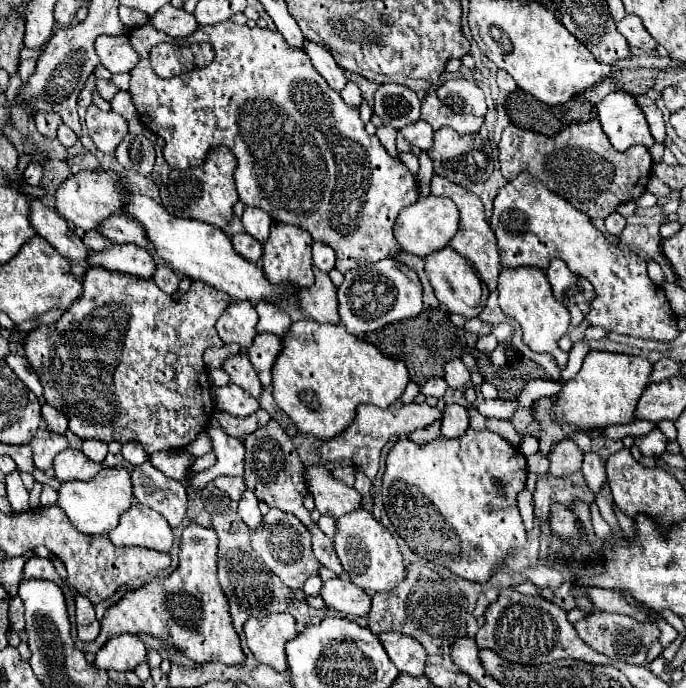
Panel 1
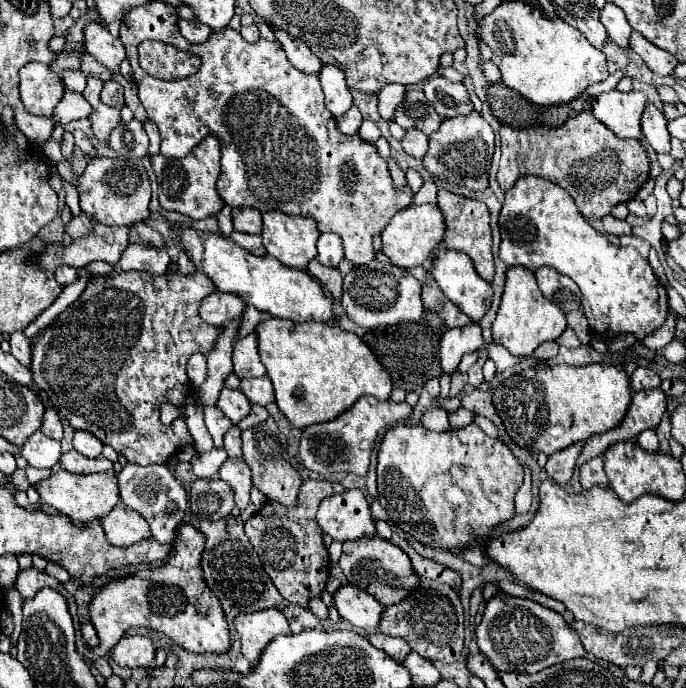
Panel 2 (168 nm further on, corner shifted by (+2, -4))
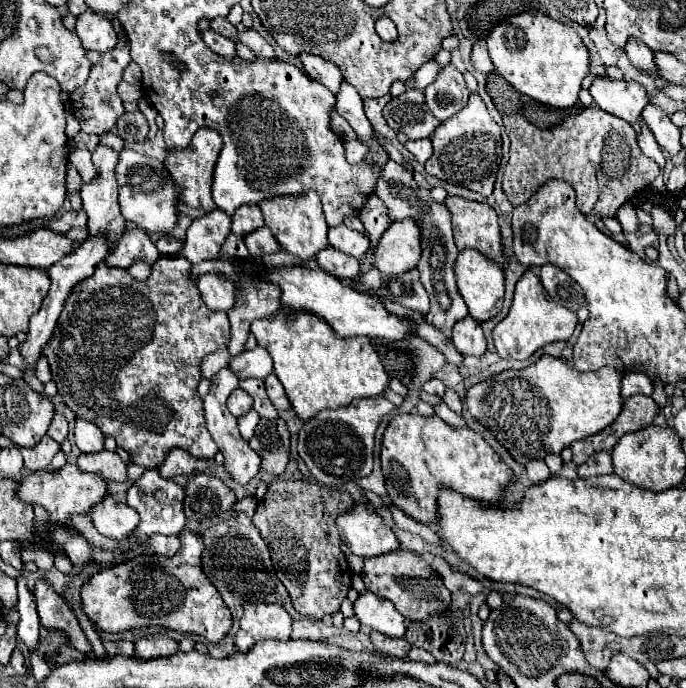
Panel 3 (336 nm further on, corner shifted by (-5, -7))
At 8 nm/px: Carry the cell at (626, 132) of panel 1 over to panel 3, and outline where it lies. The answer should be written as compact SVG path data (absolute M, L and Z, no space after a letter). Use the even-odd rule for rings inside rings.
M596 76L590 86L590 94L602 110L620 116L630 124L636 124L640 120L640 114L648 104L648 94L642 84L608 76Z

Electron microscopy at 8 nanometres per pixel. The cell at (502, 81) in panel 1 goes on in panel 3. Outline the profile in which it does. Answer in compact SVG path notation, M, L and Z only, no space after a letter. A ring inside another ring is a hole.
M478 40L472 48L472 64L476 70L480 70L482 74L490 74L494 72L492 68L492 60L488 56L488 48L486 48L486 42L484 40Z

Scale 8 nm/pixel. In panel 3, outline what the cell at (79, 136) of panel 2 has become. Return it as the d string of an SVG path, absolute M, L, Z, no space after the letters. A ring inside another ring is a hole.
M114 132L102 134L100 142L104 142L104 146L112 146L116 152L122 152L122 148L124 148L124 140L118 134L114 134Z

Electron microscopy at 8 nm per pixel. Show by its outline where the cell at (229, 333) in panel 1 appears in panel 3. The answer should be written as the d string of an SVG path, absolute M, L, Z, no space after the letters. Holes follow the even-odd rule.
M200 274L196 278L196 288L204 298L204 304L210 310L224 310L228 312L234 302L234 286L226 274Z

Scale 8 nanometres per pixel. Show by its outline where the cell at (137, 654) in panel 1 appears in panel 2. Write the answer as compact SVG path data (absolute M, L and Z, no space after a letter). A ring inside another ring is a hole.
M133 635L133 637L123 637L113 649L111 649L111 659L129 669L145 669L155 657L153 641L143 635Z

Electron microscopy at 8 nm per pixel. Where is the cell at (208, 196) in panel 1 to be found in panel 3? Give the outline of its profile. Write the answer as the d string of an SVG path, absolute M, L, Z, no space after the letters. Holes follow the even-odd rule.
M198 128L196 136L192 138L190 146L186 148L176 148L176 150L166 150L166 168L172 174L174 182L178 186L184 188L184 192L180 194L180 202L192 206L192 208L202 208L204 212L210 212L216 208L216 204L212 202L210 196L210 186L212 186L212 176L214 176L214 166L216 166L216 158L222 150L222 138L214 128Z

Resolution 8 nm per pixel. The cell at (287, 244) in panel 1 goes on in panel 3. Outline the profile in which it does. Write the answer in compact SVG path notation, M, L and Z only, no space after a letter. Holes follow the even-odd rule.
M308 190L306 194L298 194L298 196L274 196L274 198L258 202L258 206L264 214L266 226L272 230L272 234L280 242L280 246L284 250L288 250L290 254L294 254L302 260L308 260L328 244L328 240L326 240L328 224L324 220L320 198L314 190Z

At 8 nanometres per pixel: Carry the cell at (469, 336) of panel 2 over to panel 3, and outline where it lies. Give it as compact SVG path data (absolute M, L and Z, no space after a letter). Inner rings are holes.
M466 316L454 324L452 340L462 354L480 356L486 350L486 340L484 340L482 328L472 316Z

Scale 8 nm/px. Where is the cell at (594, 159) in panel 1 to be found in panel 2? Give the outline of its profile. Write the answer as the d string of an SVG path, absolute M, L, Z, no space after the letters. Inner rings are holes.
M581 111L557 129L529 127L525 131L513 131L511 127L501 127L499 135L503 155L497 181L503 191L511 189L523 175L549 179L573 197L577 209L589 221L599 221L615 205L631 201L649 179L649 159L643 145L635 139L623 139L621 147L619 139L591 111Z

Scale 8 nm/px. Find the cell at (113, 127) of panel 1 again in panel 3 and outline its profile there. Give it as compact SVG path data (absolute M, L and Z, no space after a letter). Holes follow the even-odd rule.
M120 36L116 48L108 50L102 56L102 60L92 66L86 84L80 86L80 88L76 88L70 94L70 100L72 100L70 106L74 108L74 116L80 122L82 132L86 132L86 134L104 134L104 132L108 132L116 124L116 120L120 118L120 114L124 114L124 106L122 106L122 100L120 100L116 88L118 88L118 84L122 80L122 72L124 72L124 68L128 64L130 64L128 38Z

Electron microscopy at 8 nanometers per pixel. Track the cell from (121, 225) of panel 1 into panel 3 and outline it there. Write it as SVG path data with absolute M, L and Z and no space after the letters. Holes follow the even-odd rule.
M164 234L164 236L156 242L156 248L158 248L158 252L160 252L162 256L176 256L176 254L182 252L184 244L182 244L182 240Z

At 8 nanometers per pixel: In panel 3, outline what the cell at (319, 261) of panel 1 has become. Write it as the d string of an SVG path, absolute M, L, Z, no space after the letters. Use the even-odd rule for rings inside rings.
M344 224L328 230L328 242L336 250L340 250L344 254L350 254L354 258L360 258L370 250L368 232L358 232L358 230L352 230L352 228L344 226Z

